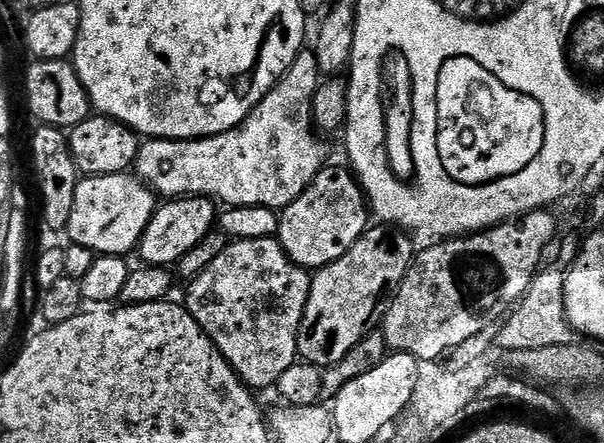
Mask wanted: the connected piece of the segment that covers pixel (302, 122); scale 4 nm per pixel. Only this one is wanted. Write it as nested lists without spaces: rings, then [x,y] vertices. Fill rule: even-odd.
[[[303,49],[301,54],[296,56],[296,60],[286,71],[285,76],[278,81],[277,86],[273,86],[264,96],[264,100],[256,107],[248,117],[236,128],[232,128],[228,132],[220,132],[211,138],[153,138],[143,141],[139,145],[137,158],[135,161],[135,171],[137,177],[141,178],[143,182],[157,195],[164,195],[164,198],[179,199],[179,198],[209,198],[215,203],[221,204],[226,208],[238,206],[263,206],[266,209],[281,212],[286,209],[286,206],[292,204],[306,189],[312,184],[314,177],[317,176],[323,167],[327,165],[326,150],[322,147],[320,139],[314,135],[314,122],[310,117],[314,114],[314,93],[318,90],[318,80],[320,80],[320,73],[317,66],[317,56],[314,55],[313,49]]]

